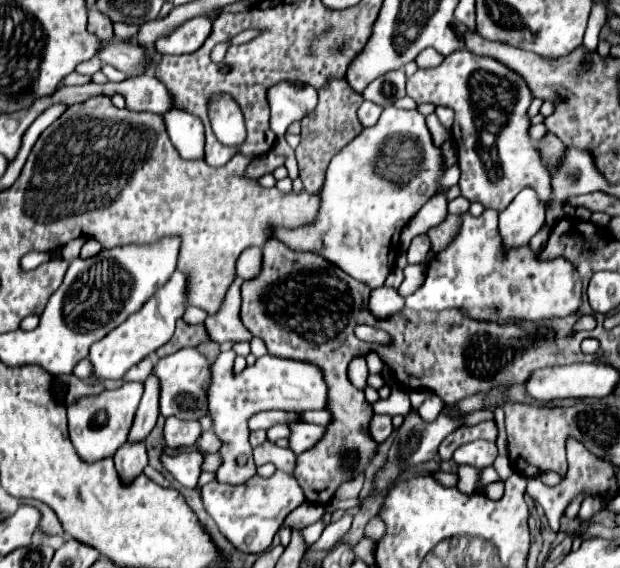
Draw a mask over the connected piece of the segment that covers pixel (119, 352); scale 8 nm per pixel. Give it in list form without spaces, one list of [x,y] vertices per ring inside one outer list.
[[[176,269],[166,285],[162,285],[136,313],[128,317],[120,327],[110,331],[104,339],[96,341],[90,349],[90,361],[94,365],[94,375],[102,379],[122,379],[122,375],[140,363],[144,357],[154,353],[158,347],[170,341],[174,335],[174,325],[176,321],[184,315],[186,311],[186,289],[188,289],[188,279],[186,273]]]

